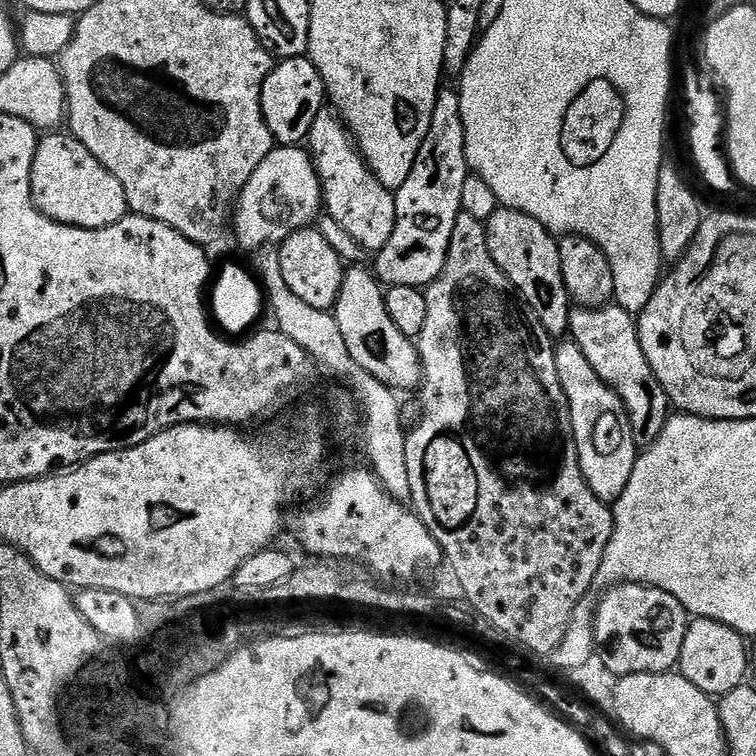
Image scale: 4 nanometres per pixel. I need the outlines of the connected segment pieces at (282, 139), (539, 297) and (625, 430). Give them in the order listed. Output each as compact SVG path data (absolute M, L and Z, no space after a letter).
M305 55L285 57L273 65L266 82L263 83L260 103L273 141L279 147L301 145L307 139L314 122L323 113L323 106L326 106L327 100L322 76L312 60Z
M503 206L497 207L494 215L486 222L486 227L490 254L494 262L498 262L506 278L510 278L510 282L516 287L516 295L520 297L524 307L548 331L549 336L563 337L569 331L570 301L566 282L562 282L557 237L547 232L542 222L530 218L530 214L522 214Z
M561 339L554 349L558 382L562 382L562 390L566 394L582 474L590 490L594 490L594 494L603 504L615 505L616 500L622 498L622 490L626 490L626 482L634 472L638 437L632 433L632 424L628 420L628 412L620 396L609 384L602 382L598 374L594 374L594 366L586 362L586 354L582 354L575 340Z

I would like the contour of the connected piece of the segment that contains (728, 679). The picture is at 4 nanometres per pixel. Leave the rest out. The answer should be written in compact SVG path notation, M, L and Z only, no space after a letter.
M693 619L686 630L686 642L682 642L678 671L690 682L694 682L694 686L698 686L698 690L702 690L713 698L722 698L730 690L739 688L745 683L744 675L748 672L748 648L744 644L747 644L745 637L722 622Z

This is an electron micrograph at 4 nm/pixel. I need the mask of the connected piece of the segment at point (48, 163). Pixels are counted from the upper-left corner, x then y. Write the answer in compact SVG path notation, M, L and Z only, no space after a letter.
M48 134L39 141L32 167L32 200L44 216L75 228L109 228L129 215L122 182L71 134Z

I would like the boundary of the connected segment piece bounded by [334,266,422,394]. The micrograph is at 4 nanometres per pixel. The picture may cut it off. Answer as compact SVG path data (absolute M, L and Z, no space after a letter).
M352 266L345 271L344 281L336 299L334 315L342 330L342 339L346 341L346 350L350 350L350 358L362 366L378 382L405 394L413 388L419 389L422 384L420 355L413 337L402 334L398 326L390 319L384 302L385 289L367 267Z

